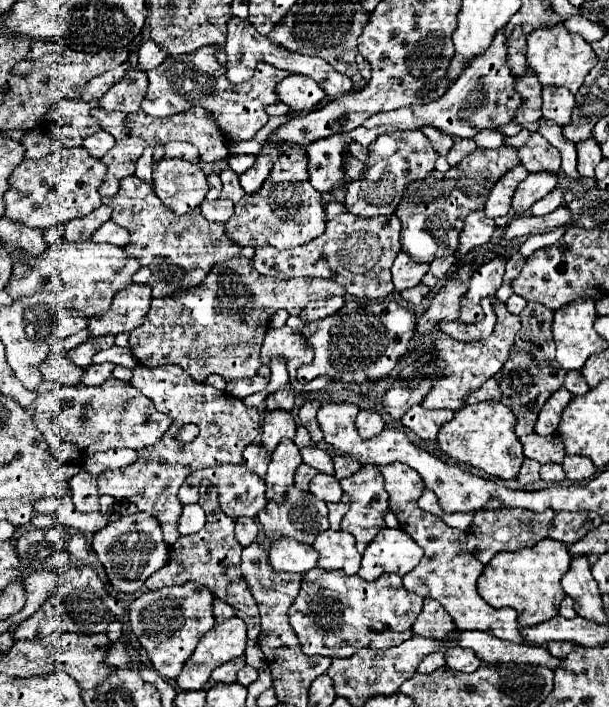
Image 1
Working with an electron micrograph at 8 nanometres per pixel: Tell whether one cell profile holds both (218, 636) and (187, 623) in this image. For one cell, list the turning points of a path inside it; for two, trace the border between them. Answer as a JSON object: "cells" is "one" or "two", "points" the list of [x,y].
{"cells":"two","points":[[172,682],[178,678],[183,665],[193,654],[203,635],[211,631],[216,624]]}

